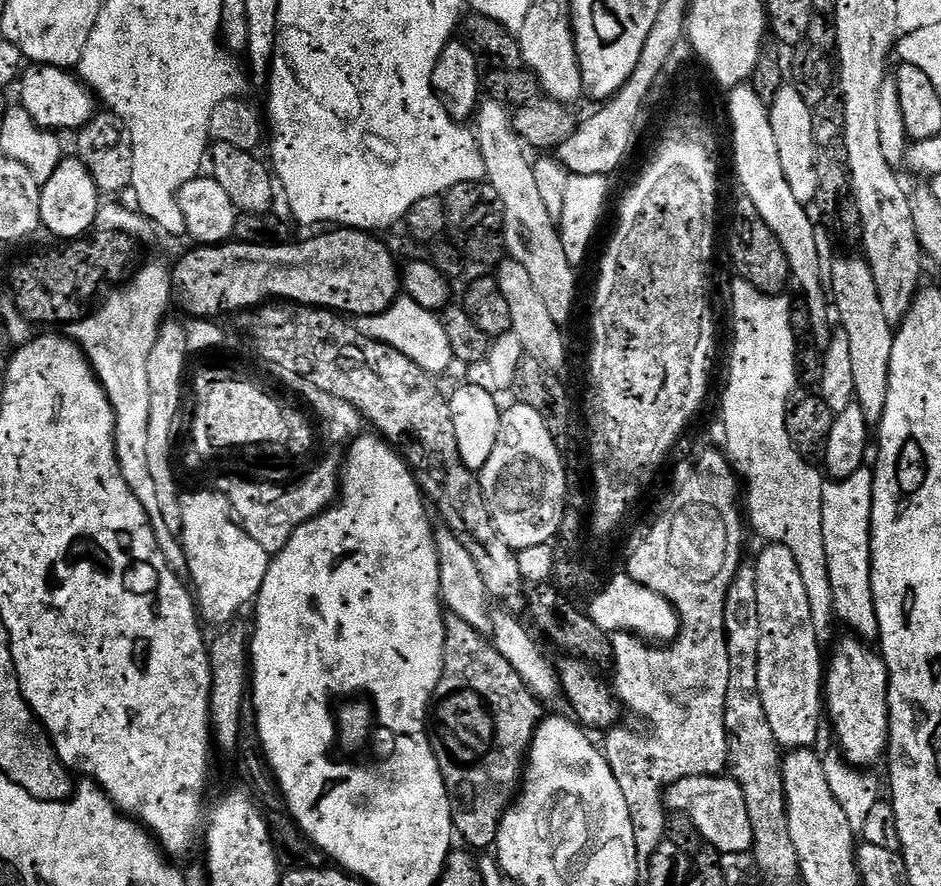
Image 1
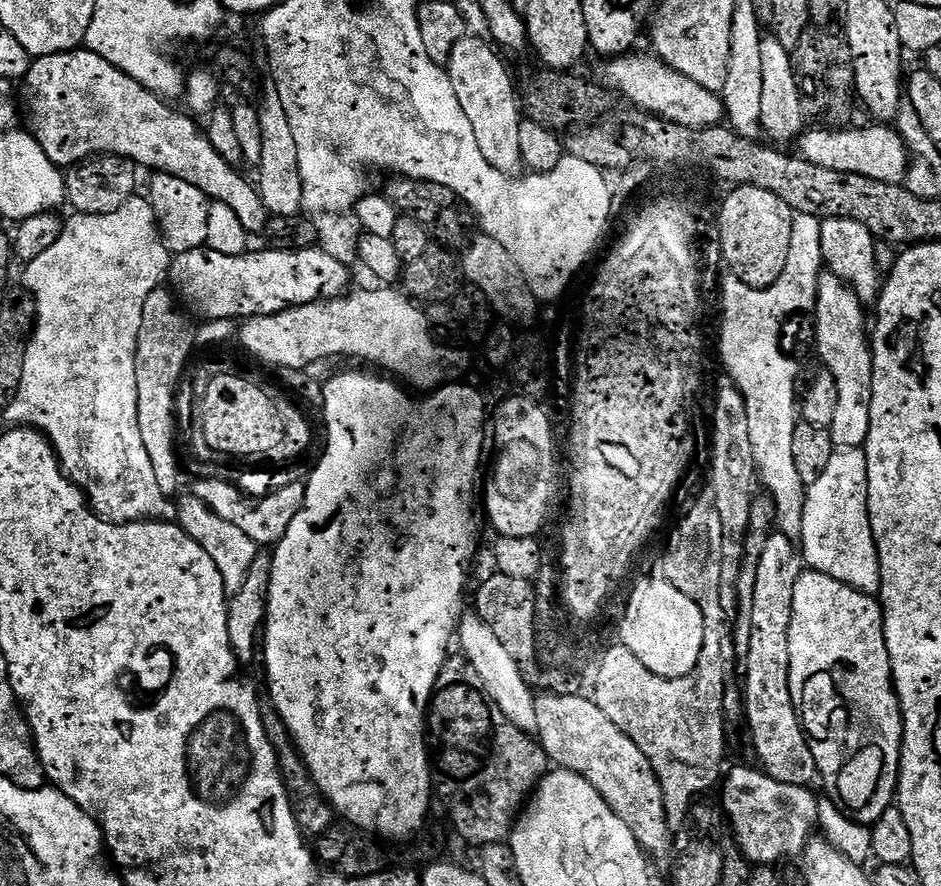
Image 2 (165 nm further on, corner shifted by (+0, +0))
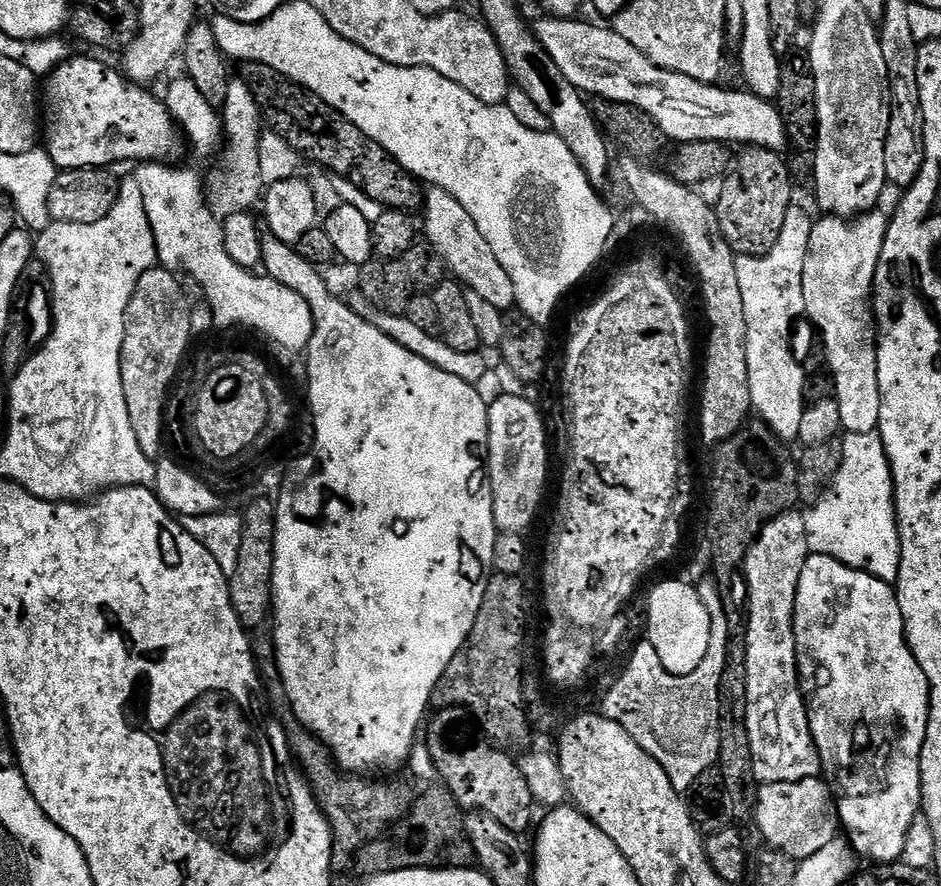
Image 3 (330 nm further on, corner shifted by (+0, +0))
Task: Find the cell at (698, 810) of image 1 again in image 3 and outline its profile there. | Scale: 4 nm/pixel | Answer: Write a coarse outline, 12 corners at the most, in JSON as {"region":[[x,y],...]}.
{"region":[[813,778],[757,791],[767,847],[799,862],[837,839],[833,789]]}

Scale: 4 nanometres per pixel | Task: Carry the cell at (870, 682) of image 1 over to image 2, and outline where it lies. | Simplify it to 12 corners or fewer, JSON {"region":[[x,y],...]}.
{"region":[[801,571],[788,641],[820,776],[897,803],[904,714],[881,601]]}

